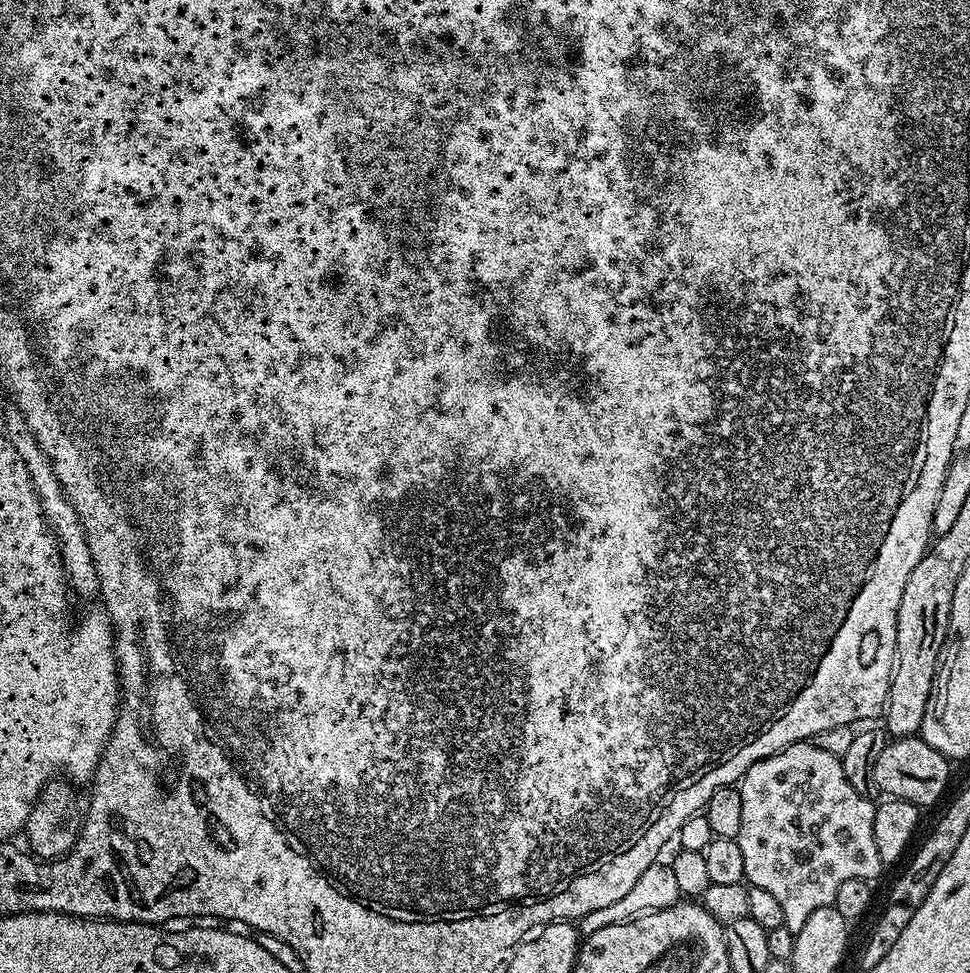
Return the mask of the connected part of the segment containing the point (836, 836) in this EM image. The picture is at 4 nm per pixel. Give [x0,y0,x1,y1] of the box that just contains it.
[735,742,882,930]

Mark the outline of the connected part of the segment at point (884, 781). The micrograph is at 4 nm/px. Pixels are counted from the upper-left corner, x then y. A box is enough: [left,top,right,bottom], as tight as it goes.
[874,735,950,806]

